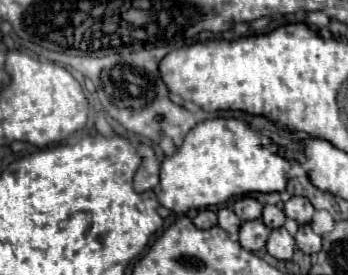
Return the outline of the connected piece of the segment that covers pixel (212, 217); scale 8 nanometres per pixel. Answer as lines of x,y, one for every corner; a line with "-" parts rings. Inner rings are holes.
204,209
204,211
198,211
198,215
194,217
194,225
198,229
210,229
216,225
216,211
212,209

